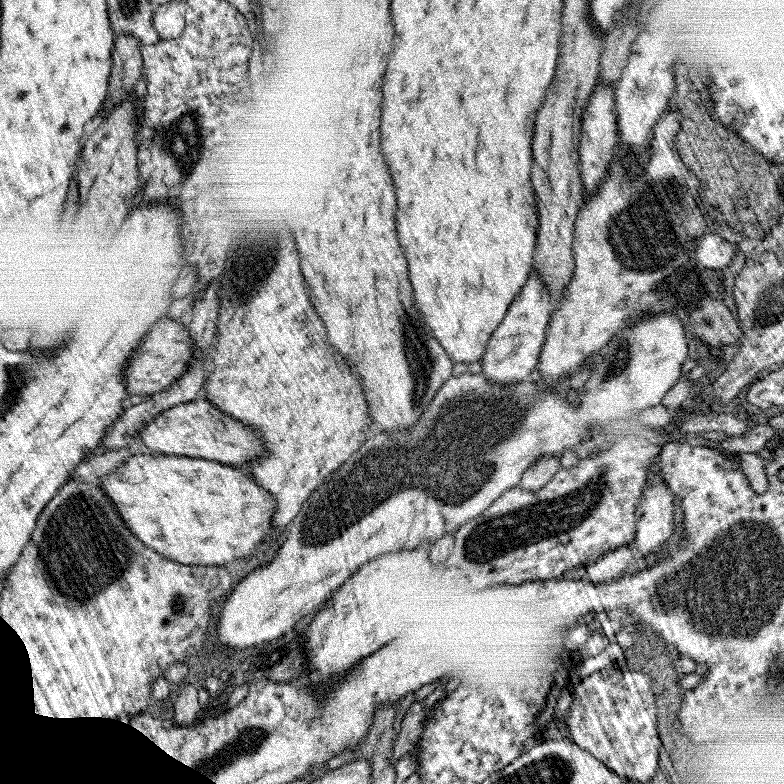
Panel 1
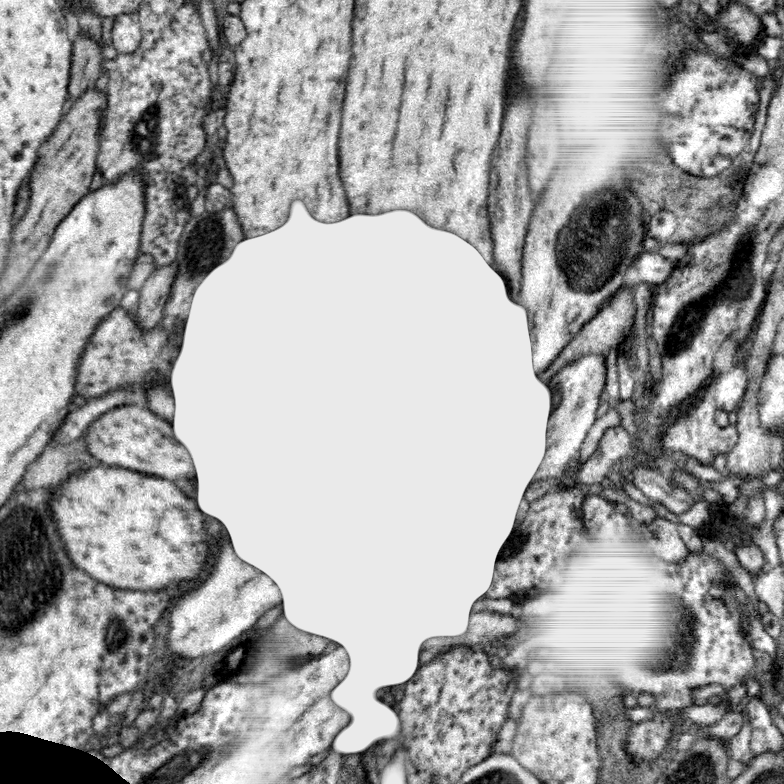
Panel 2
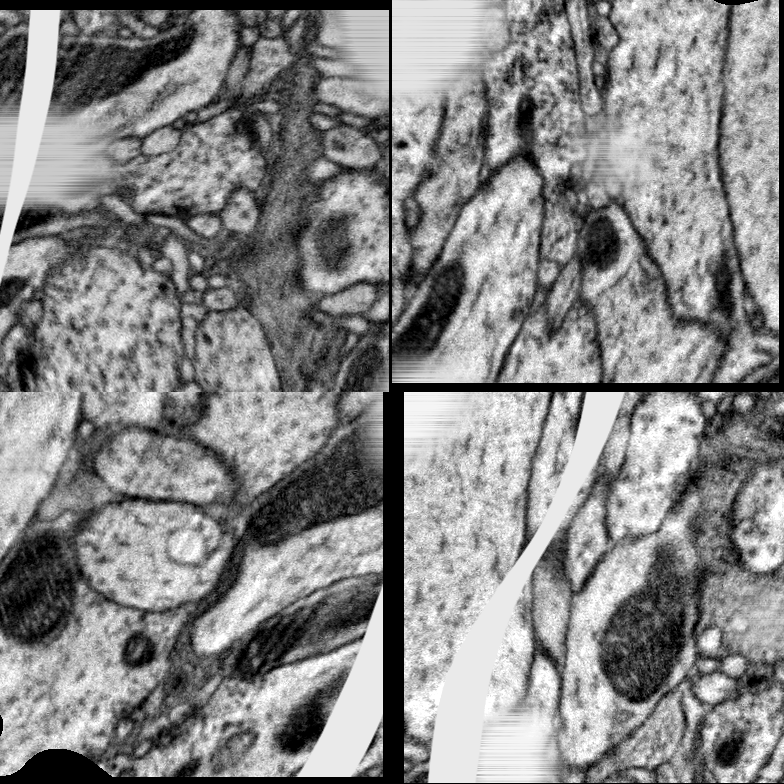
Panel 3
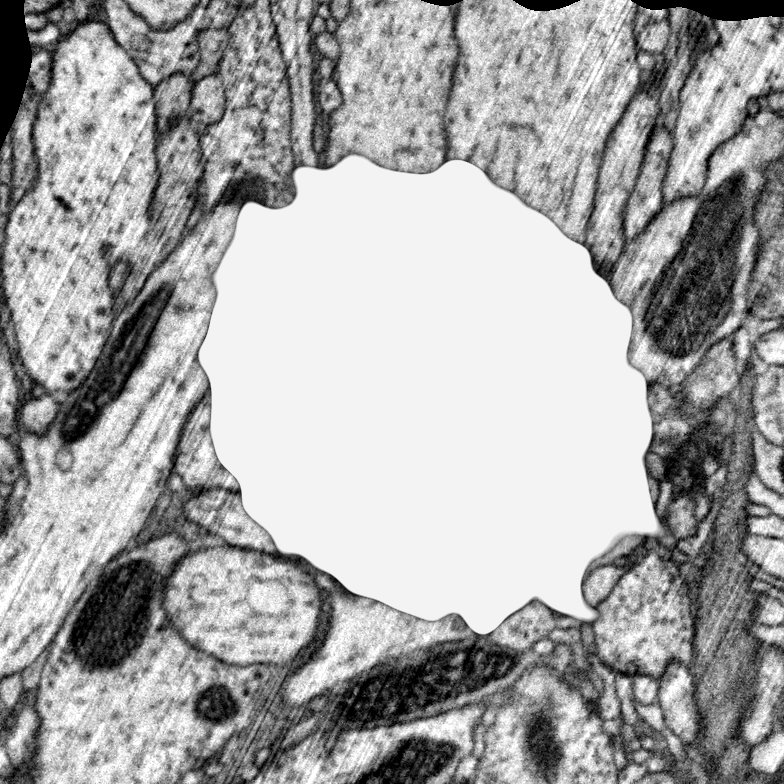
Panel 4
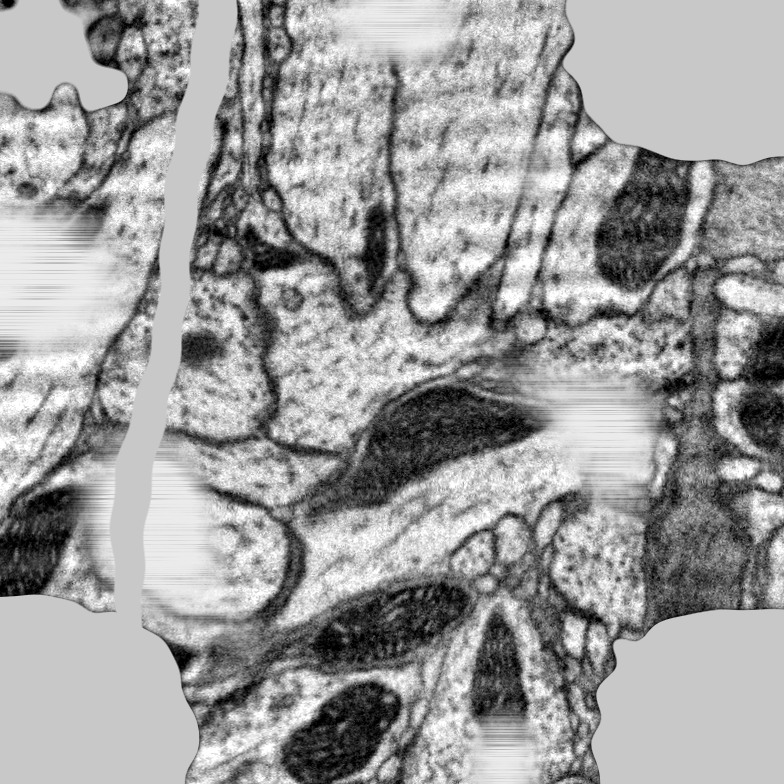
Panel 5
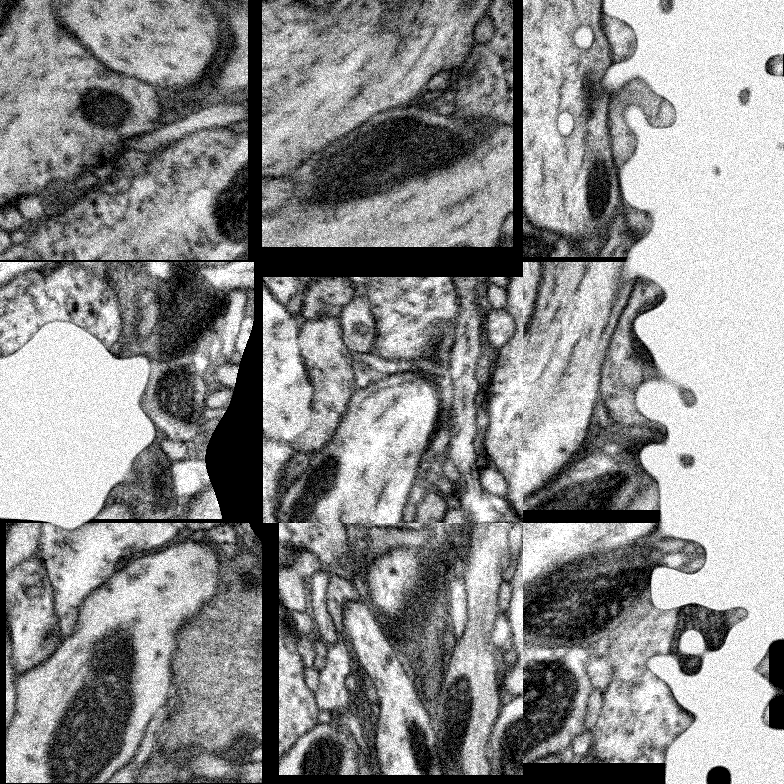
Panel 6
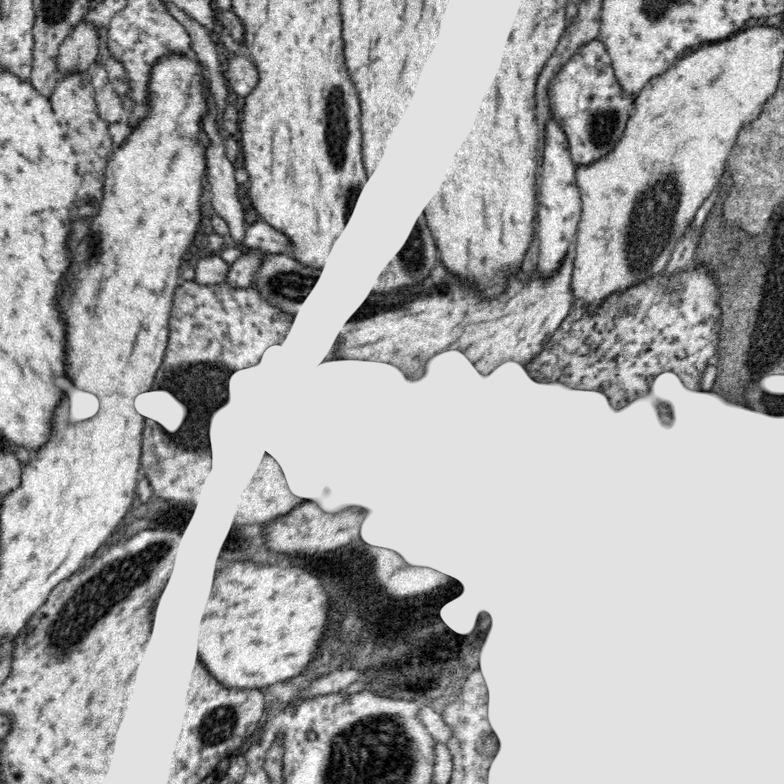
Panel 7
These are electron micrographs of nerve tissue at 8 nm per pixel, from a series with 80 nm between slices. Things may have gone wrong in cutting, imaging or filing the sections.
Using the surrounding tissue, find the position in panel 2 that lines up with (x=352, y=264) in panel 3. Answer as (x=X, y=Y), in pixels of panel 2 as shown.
(x=681, y=661)

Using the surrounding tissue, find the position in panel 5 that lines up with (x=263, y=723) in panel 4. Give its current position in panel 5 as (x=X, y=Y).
(x=205, y=675)

